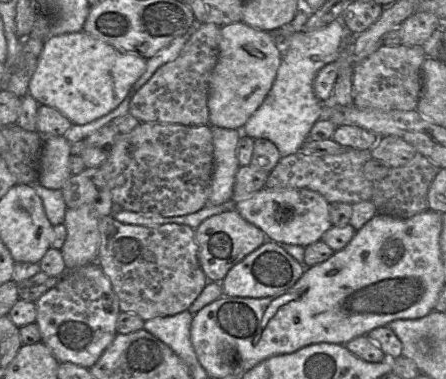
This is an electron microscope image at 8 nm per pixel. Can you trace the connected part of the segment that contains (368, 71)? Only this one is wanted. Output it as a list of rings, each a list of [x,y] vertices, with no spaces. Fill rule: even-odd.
[[[382,44],[374,53],[354,65],[352,104],[358,108],[416,110],[421,94],[422,65],[426,58],[422,46]]]

